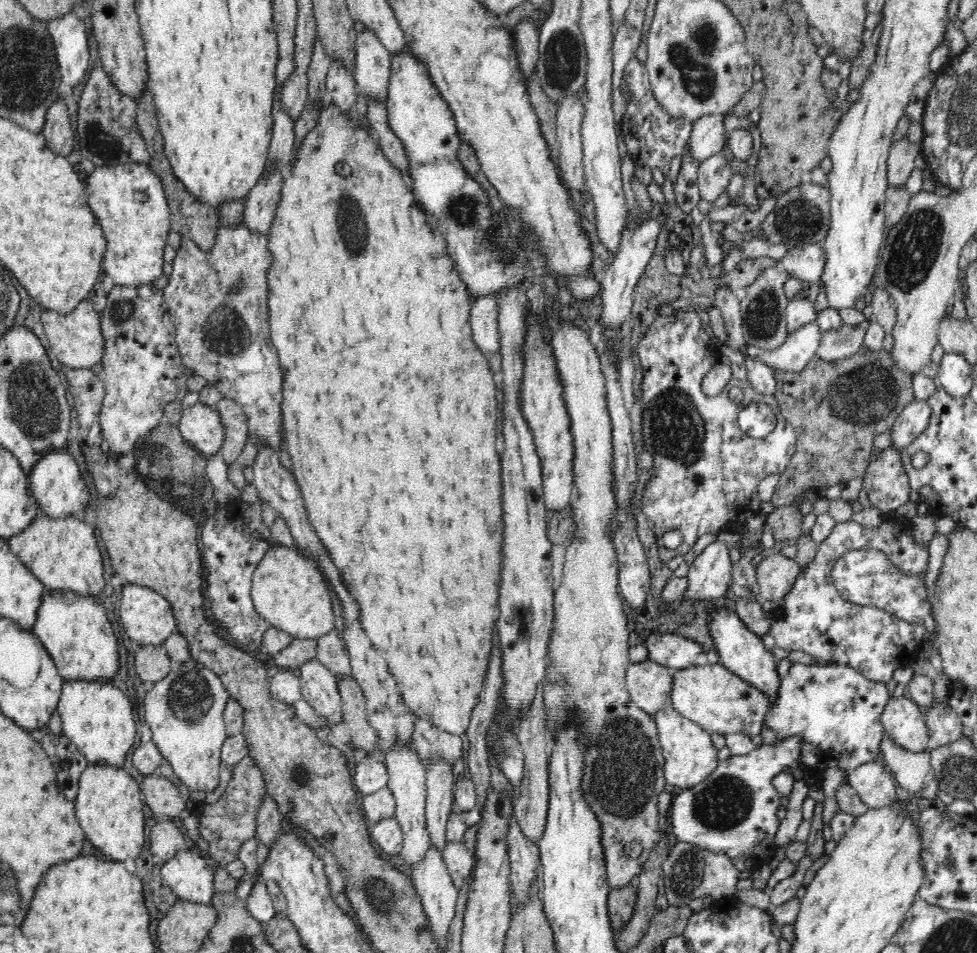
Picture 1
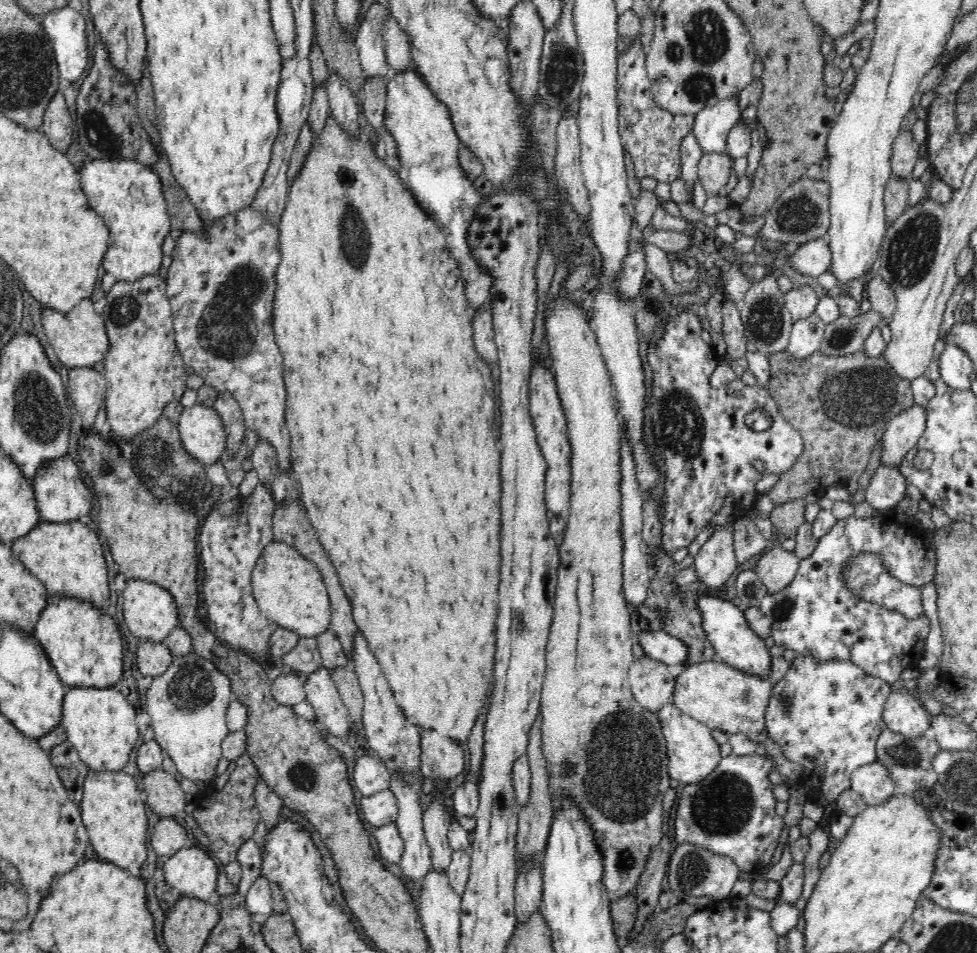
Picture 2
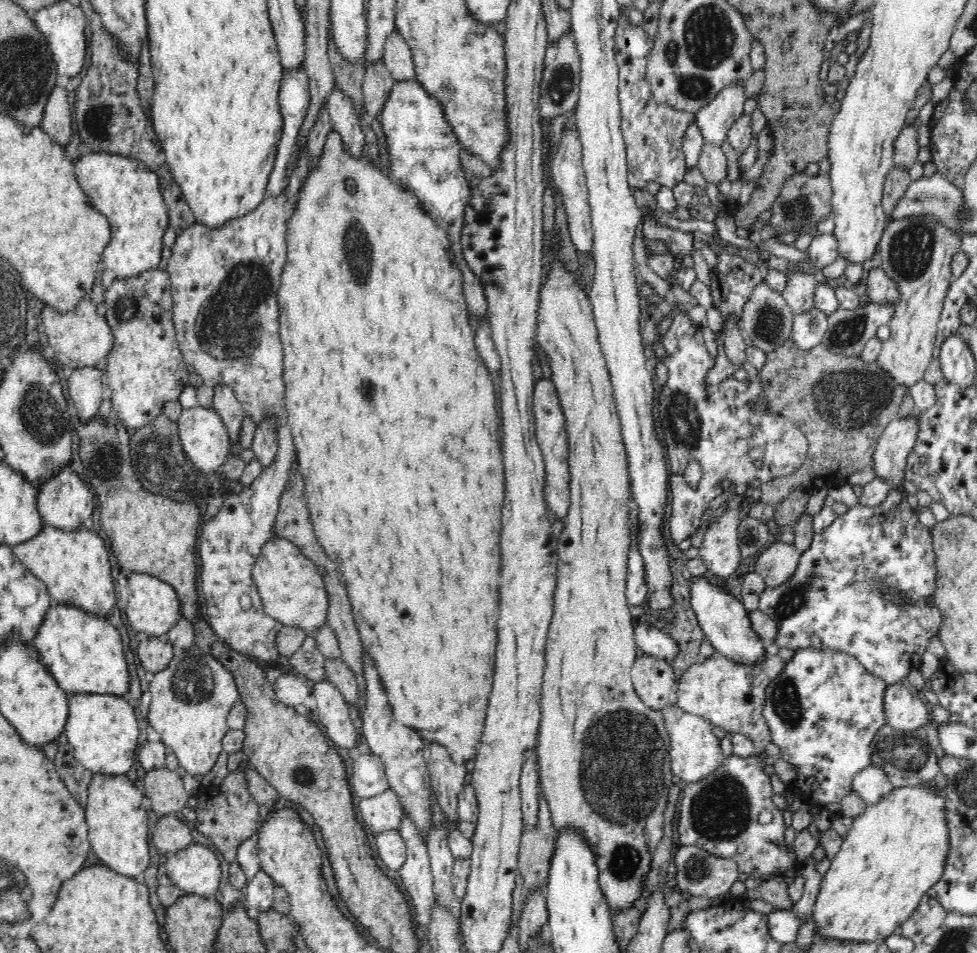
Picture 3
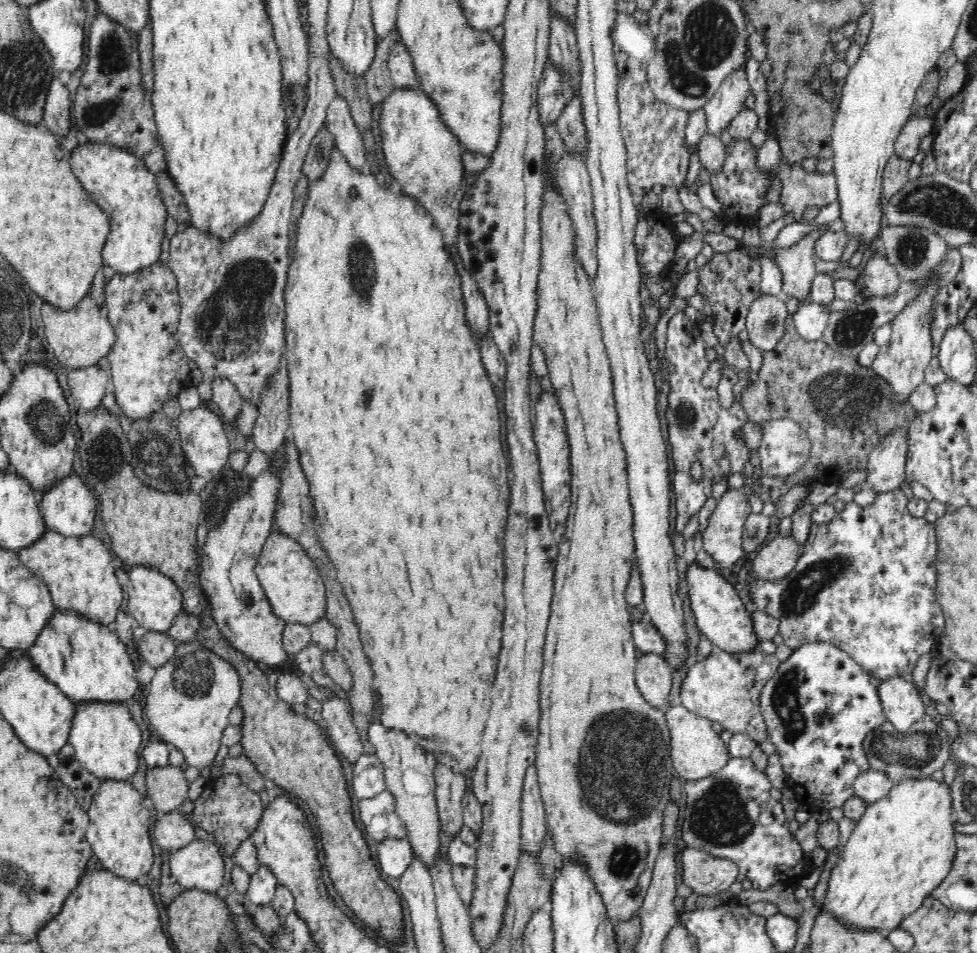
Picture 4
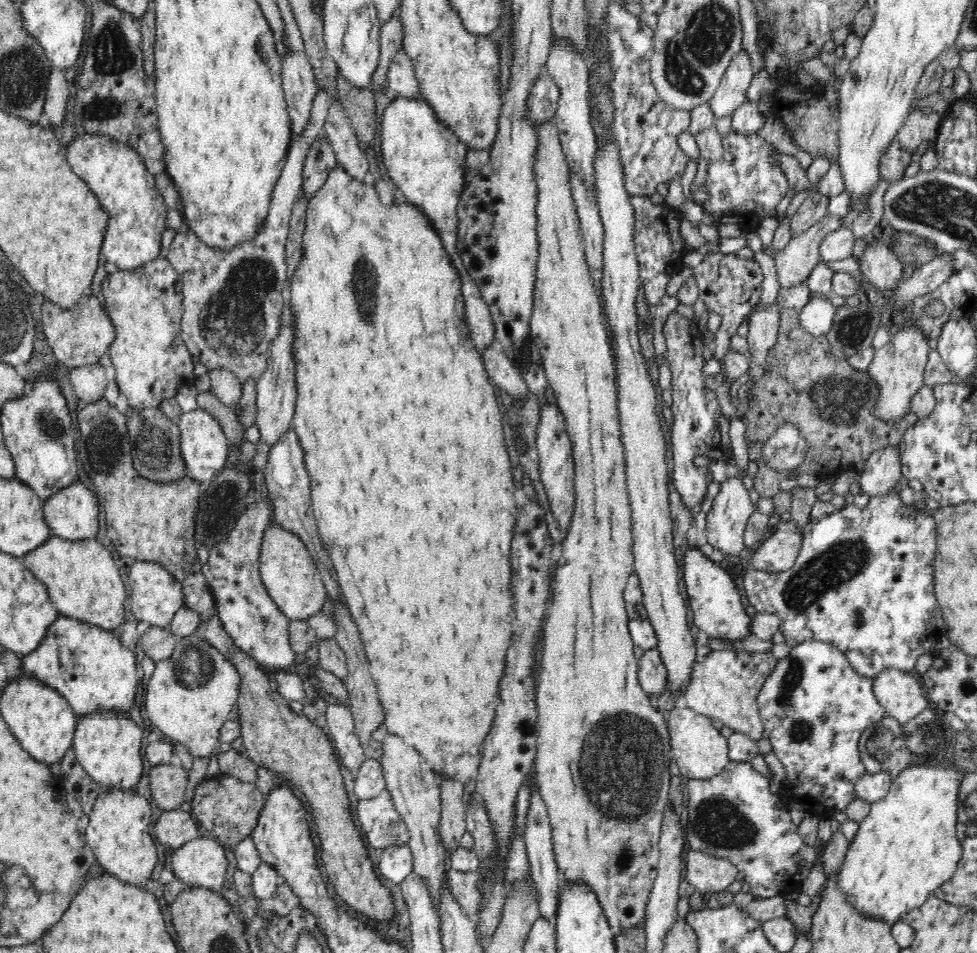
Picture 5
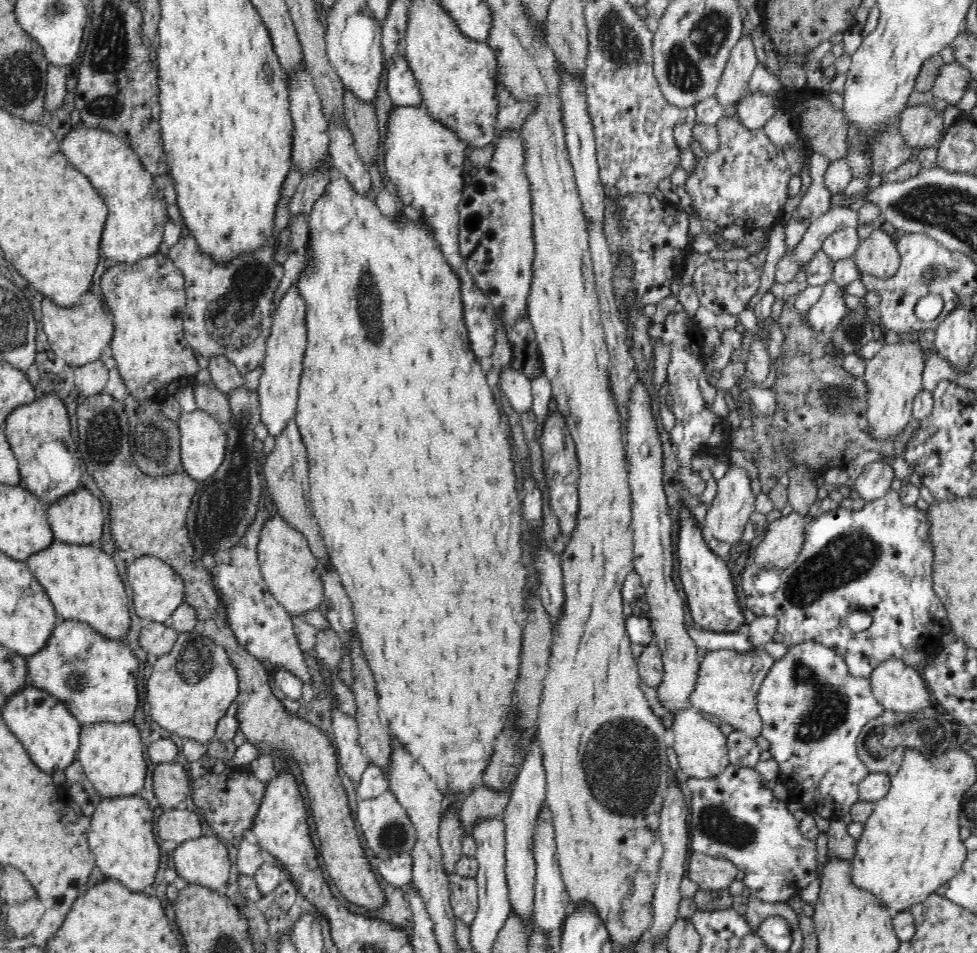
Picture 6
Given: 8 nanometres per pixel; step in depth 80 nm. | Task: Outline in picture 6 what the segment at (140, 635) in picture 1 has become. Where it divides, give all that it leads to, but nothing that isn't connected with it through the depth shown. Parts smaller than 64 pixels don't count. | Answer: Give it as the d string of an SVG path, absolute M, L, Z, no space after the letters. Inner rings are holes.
M154 556L137 557L128 568L126 567L126 580L132 588L132 602L135 613L143 623L166 622L172 613L184 602L185 586L182 577L164 561Z

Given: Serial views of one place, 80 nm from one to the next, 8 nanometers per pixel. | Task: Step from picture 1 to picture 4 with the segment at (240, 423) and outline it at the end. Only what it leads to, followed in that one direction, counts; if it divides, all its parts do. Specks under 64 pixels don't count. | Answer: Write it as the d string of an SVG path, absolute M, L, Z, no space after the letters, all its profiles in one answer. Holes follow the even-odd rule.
M226 378L212 381L212 403L221 411L220 417L225 425L236 426L242 411L243 399L232 382Z

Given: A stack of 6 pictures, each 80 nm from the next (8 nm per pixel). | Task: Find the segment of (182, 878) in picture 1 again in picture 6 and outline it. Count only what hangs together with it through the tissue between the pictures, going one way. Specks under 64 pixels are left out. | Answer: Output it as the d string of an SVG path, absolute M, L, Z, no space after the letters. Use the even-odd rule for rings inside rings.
M217 836L187 840L173 850L176 873L189 884L224 894L231 862L225 842Z

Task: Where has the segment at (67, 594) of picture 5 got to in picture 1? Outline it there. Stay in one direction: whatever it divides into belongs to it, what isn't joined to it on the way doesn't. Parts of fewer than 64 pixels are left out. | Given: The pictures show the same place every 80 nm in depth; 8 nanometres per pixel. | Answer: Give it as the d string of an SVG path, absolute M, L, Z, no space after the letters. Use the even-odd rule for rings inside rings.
M39 510L36 519L26 528L24 528L22 531L18 532L18 534L14 536L10 536L10 538L7 539L8 546L10 547L10 550L30 569L30 572L42 584L45 586L46 589L49 590L70 590L72 592L75 592L76 594L82 595L82 596L92 596L96 597L96 599L101 601L101 595L102 591L104 590L104 566L102 565L102 556L100 555L100 548L98 548L98 544L96 544L96 541L98 540L97 531L94 528L91 528L87 524L84 523L84 520L78 520L76 516L66 516L66 517L50 517L44 515L42 511Z

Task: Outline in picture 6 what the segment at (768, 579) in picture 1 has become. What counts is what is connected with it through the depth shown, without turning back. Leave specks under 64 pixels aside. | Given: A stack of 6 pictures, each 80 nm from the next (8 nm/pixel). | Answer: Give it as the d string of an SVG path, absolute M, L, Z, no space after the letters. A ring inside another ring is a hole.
M791 513L772 522L755 549L754 562L762 569L788 568L802 550L807 520Z

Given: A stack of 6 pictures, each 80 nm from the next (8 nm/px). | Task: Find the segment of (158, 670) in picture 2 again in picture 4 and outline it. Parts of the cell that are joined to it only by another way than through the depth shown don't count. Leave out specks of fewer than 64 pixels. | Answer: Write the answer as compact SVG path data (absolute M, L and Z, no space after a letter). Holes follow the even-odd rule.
M147 631L138 641L138 653L155 670L176 656L178 644L167 633Z

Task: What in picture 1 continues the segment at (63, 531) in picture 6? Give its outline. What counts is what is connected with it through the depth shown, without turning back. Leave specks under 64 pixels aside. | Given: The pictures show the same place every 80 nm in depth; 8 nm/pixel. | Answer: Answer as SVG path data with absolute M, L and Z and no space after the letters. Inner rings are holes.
M68 447L46 454L32 466L32 470L28 473L30 492L37 500L38 509L44 515L50 517L71 516L78 512L84 512L88 506L88 500L90 500L88 486L86 481L80 477L82 476L80 468Z

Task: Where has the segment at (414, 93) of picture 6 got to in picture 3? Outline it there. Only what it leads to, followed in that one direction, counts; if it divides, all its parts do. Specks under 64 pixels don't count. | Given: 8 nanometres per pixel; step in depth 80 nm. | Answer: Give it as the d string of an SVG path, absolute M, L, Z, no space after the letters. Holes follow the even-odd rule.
M396 28L386 38L382 61L395 80L410 80L416 76L410 47Z

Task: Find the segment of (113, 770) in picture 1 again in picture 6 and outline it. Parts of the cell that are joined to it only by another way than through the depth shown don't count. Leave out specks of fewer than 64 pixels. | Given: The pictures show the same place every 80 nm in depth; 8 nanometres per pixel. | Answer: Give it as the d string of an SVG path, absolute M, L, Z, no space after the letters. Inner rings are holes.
M140 794L130 796L114 796L114 798L101 798L90 816L90 824L87 835L91 851L96 858L96 866L102 871L107 879L117 880L131 892L144 892L146 886L154 883L155 875L158 873L160 864L160 848L156 837L154 837L154 812L150 809L148 802L140 797Z

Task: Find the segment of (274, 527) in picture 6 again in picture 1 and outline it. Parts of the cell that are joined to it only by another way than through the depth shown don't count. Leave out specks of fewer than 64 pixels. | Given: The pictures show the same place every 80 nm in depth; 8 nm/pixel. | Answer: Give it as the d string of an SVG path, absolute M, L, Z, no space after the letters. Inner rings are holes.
M269 547L253 574L251 597L262 618L300 640L317 640L335 628L331 592L320 571L294 548Z

